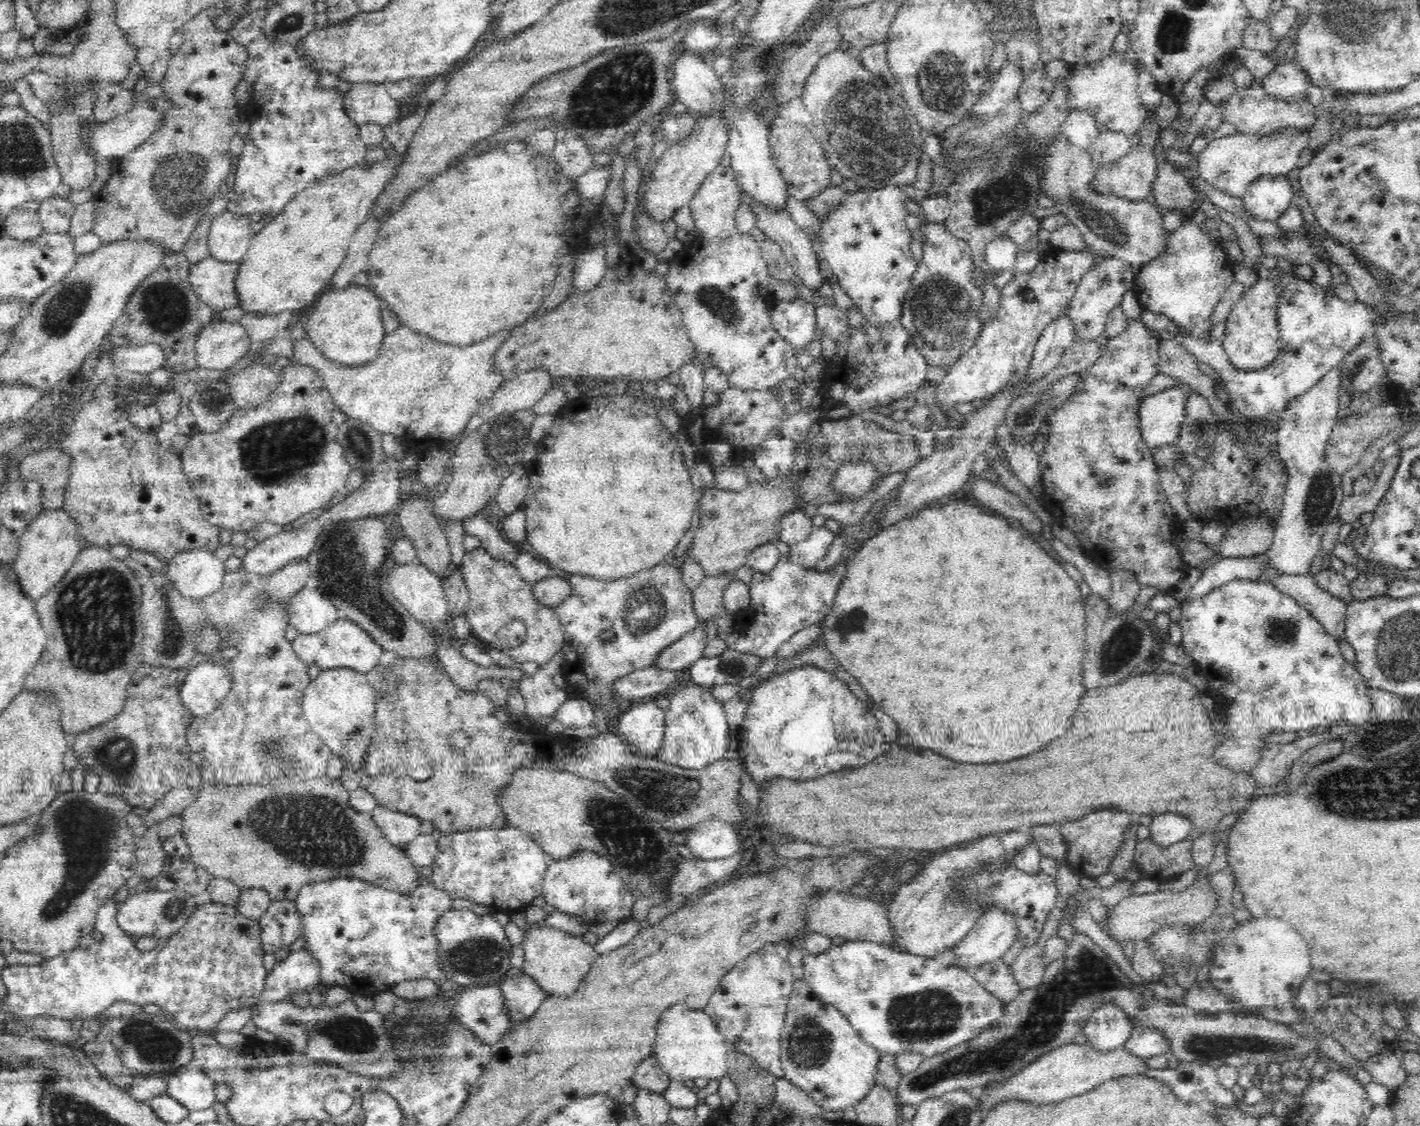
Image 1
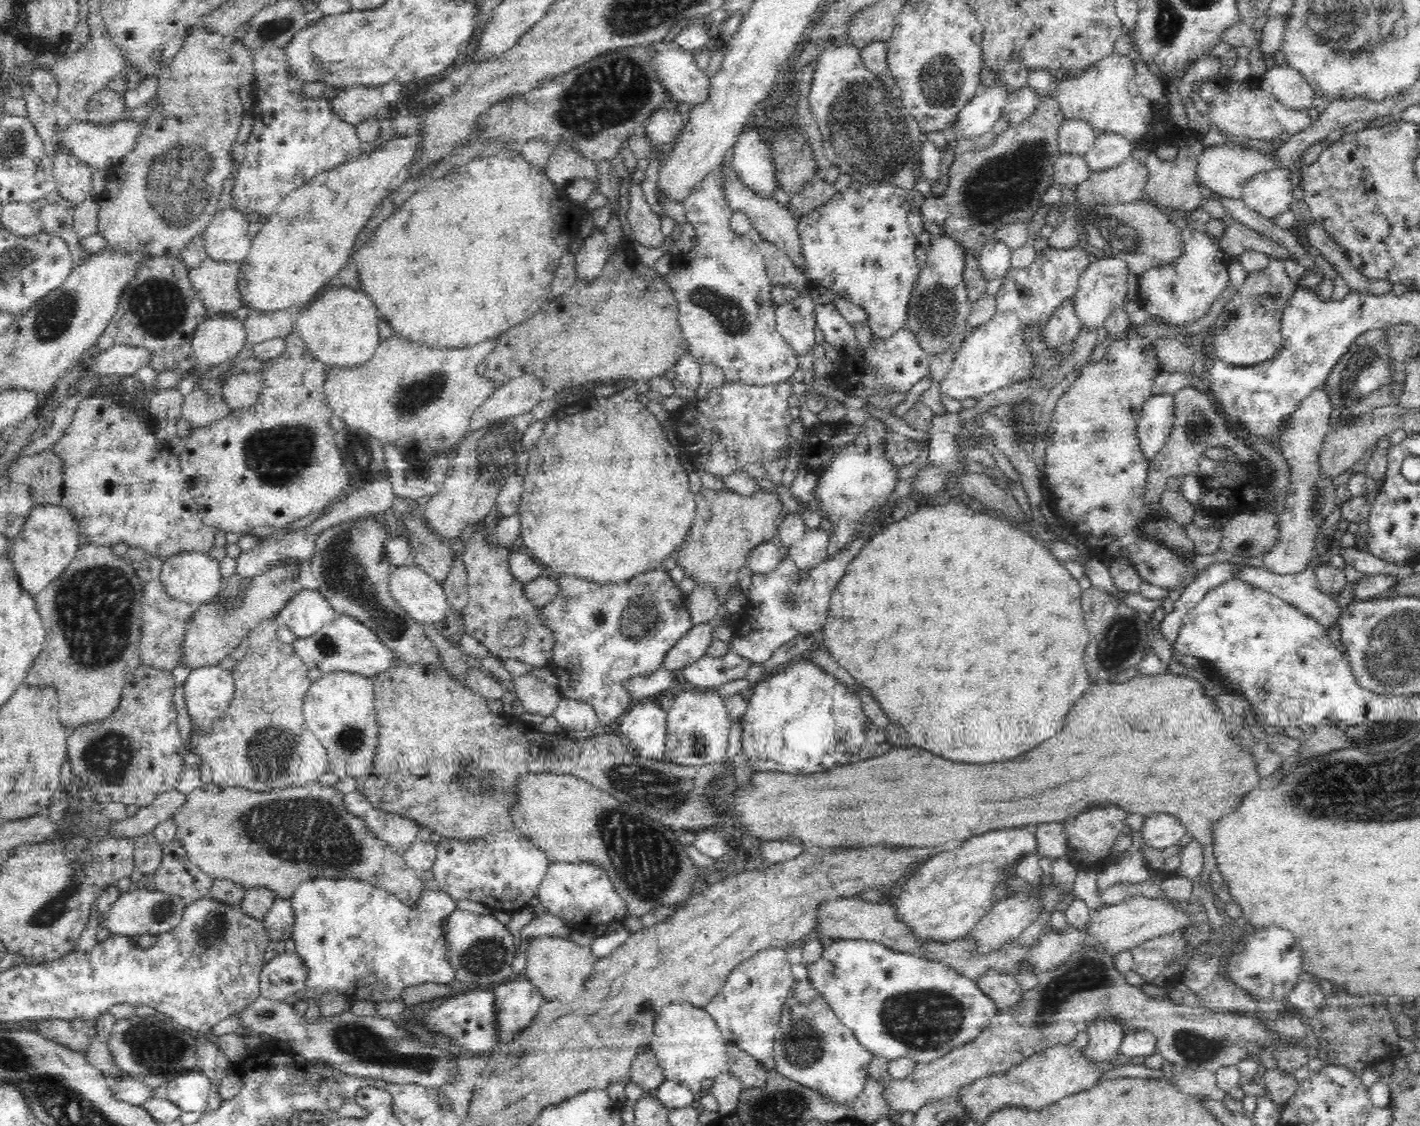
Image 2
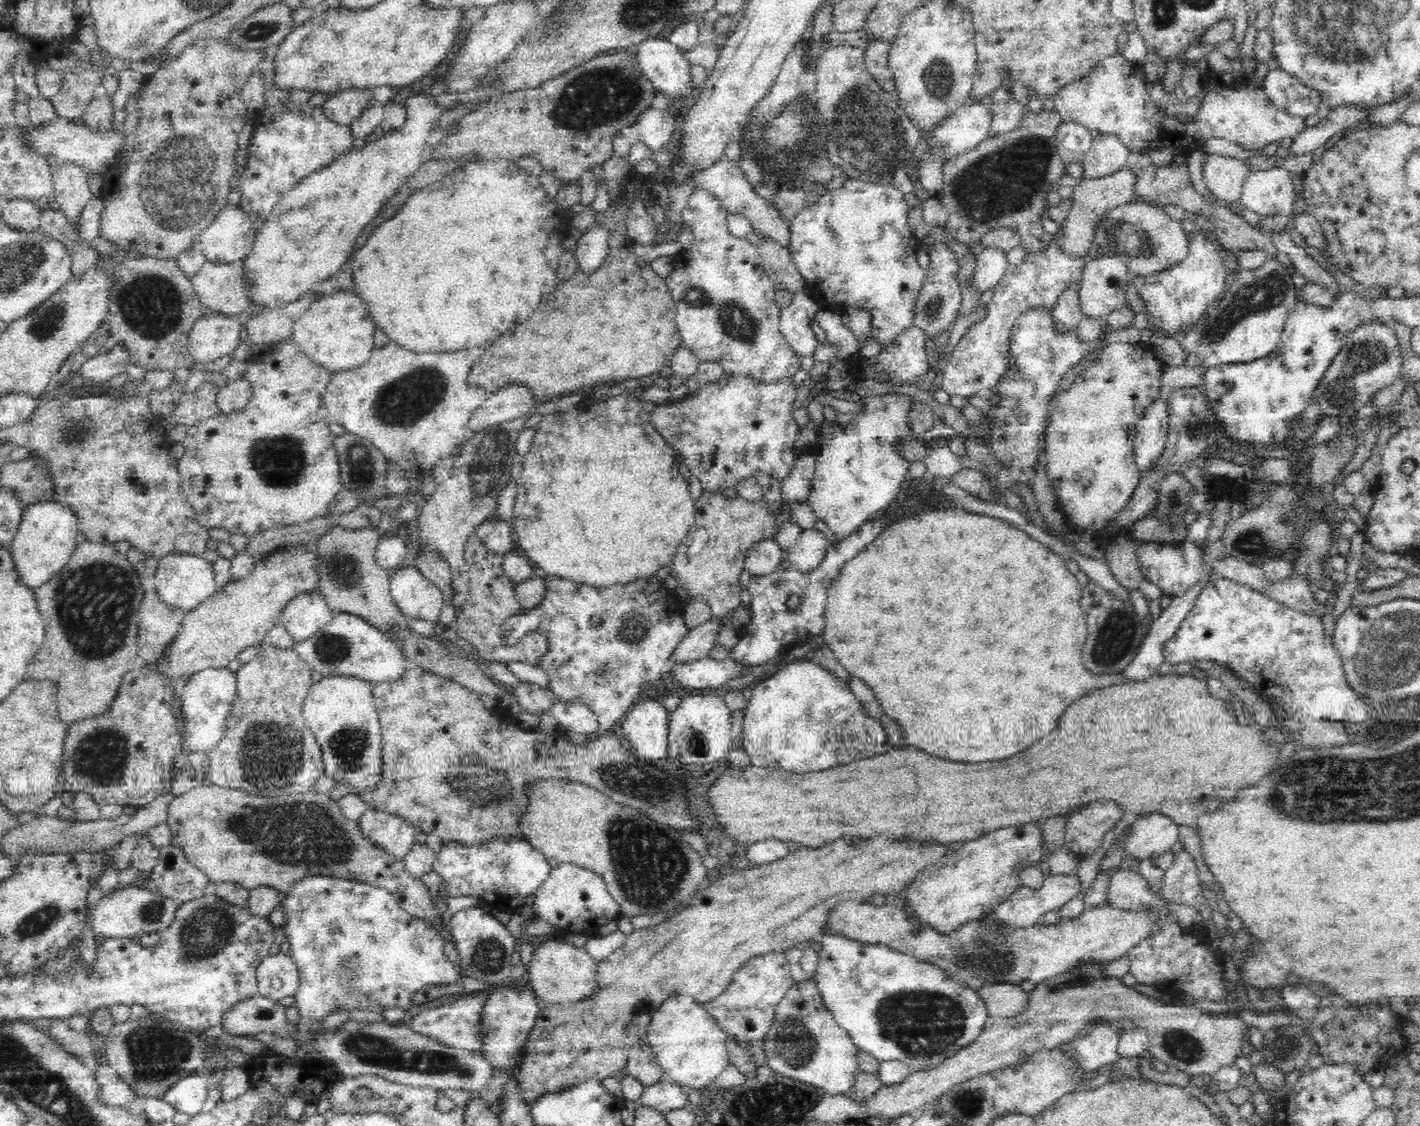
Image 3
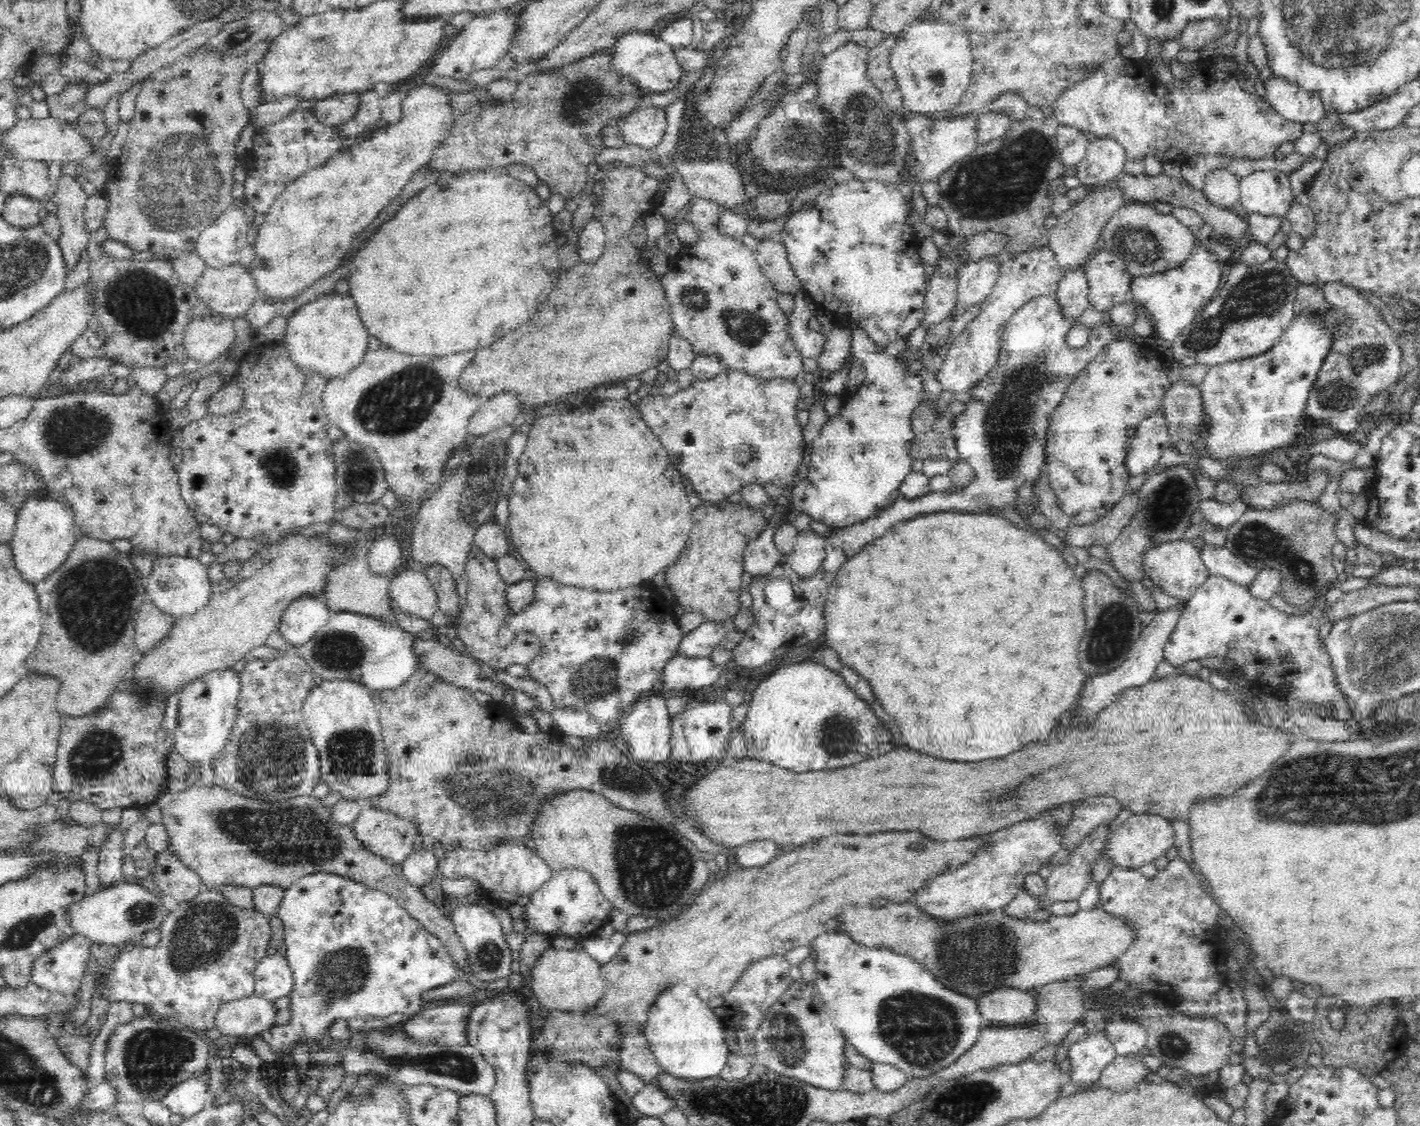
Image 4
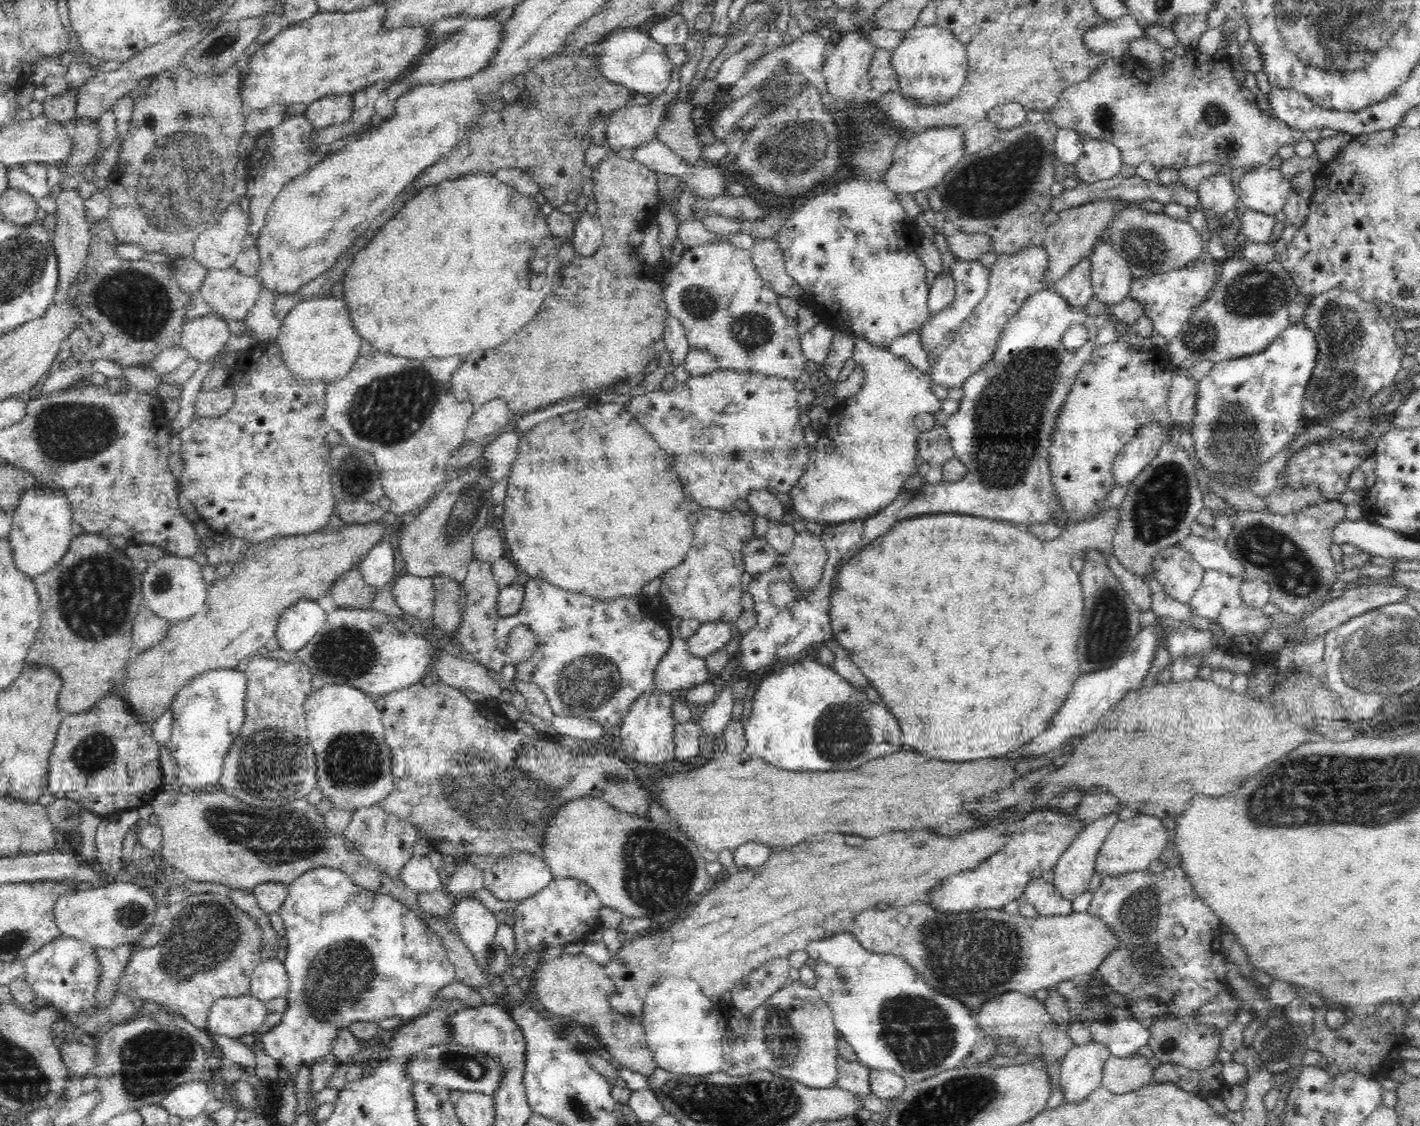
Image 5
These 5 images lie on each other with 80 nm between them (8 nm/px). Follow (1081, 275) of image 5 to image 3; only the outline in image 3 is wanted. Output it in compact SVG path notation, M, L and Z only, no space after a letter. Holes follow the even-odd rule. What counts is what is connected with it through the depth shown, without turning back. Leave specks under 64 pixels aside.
M1078 285L1069 287L1068 290L1058 298L1058 304L1056 304L1054 310L1051 312L1053 331L1055 334L1076 332L1082 317L1083 314L1079 307Z

